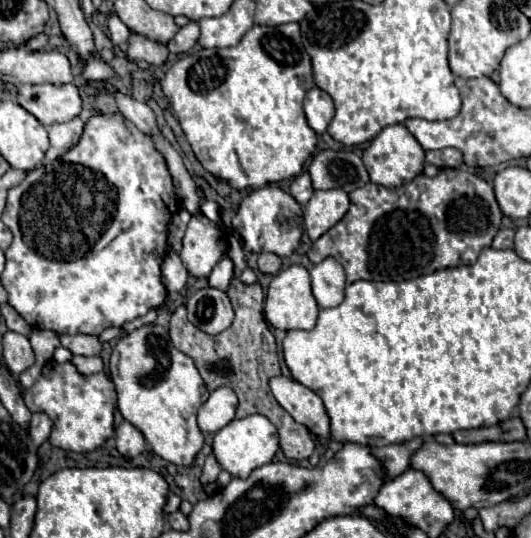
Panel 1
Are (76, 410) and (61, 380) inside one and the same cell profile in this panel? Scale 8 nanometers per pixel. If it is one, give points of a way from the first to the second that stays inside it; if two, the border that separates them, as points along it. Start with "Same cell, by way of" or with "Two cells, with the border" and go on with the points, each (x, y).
Same cell, by way of (61, 402)

